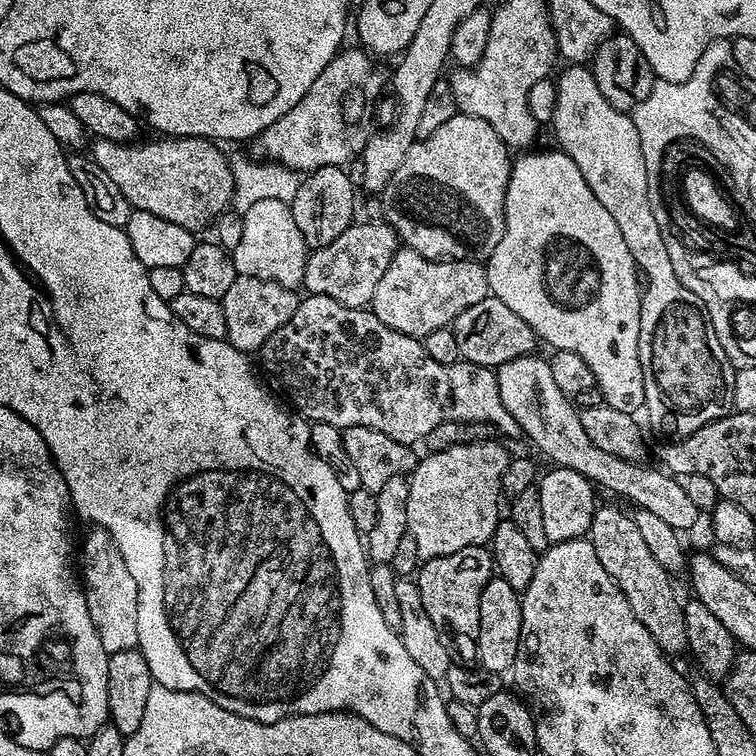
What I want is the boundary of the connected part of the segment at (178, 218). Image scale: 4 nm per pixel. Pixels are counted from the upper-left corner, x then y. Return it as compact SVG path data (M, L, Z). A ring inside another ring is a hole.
M186 136L183 138L156 138L149 144L141 142L120 143L93 139L90 155L106 174L122 190L122 194L128 199L128 203L135 210L146 210L146 214L158 214L158 218L166 218L166 222L174 222L178 226L188 228L192 233L199 233L199 228L204 228L213 223L229 205L232 204L232 191L234 190L234 178L229 157L219 152L217 145L211 140L203 140L200 136Z

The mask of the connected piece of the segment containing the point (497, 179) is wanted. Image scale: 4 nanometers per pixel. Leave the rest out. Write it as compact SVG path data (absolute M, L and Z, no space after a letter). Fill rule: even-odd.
M458 114L439 130L434 130L430 138L417 140L410 146L402 166L394 170L394 178L390 178L383 190L383 219L395 230L403 247L412 248L423 256L456 258L463 253L460 252L463 248L491 250L502 242L504 203L513 163L513 153L490 122L477 116Z

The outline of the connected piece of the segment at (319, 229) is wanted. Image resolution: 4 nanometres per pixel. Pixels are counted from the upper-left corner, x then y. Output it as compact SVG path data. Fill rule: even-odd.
M322 166L318 170L307 173L298 186L298 194L294 194L291 203L294 222L298 222L298 230L302 230L302 238L308 243L309 249L315 250L322 246L330 246L330 242L334 242L338 234L345 232L354 223L355 216L352 215L356 212L357 185L354 180L354 185L352 185L351 178L344 172L347 171L340 166Z

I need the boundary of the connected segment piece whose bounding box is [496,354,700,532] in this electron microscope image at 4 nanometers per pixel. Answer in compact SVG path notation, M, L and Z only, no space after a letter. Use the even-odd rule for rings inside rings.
M536 354L520 356L510 362L501 364L496 370L499 393L502 394L503 405L506 406L511 416L518 422L521 433L525 437L528 436L533 444L552 460L550 462L553 465L572 469L591 480L597 487L601 489L604 487L620 496L626 496L630 501L634 502L633 505L649 510L650 514L657 515L662 522L677 532L683 532L683 530L694 527L697 520L700 519L700 513L694 502L687 496L683 483L661 469L658 469L658 471L654 468L646 468L644 464L618 458L617 455L598 450L598 446L587 437L586 430L582 427L579 409L575 409L573 406L575 403L562 394L562 390L555 385L547 359L538 357L539 355Z

